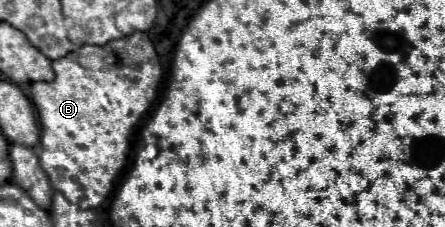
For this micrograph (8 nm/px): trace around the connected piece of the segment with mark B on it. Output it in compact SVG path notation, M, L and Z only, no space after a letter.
M133 32L125 38L107 42L105 46L85 44L77 52L71 52L59 60L53 60L55 80L53 82L33 82L31 96L41 127L39 142L39 160L43 170L47 172L53 196L55 192L63 192L69 202L79 204L83 210L97 208L111 192L113 180L119 170L125 166L129 152L129 136L143 116L143 112L153 102L163 70L157 60L155 48L145 32Z

